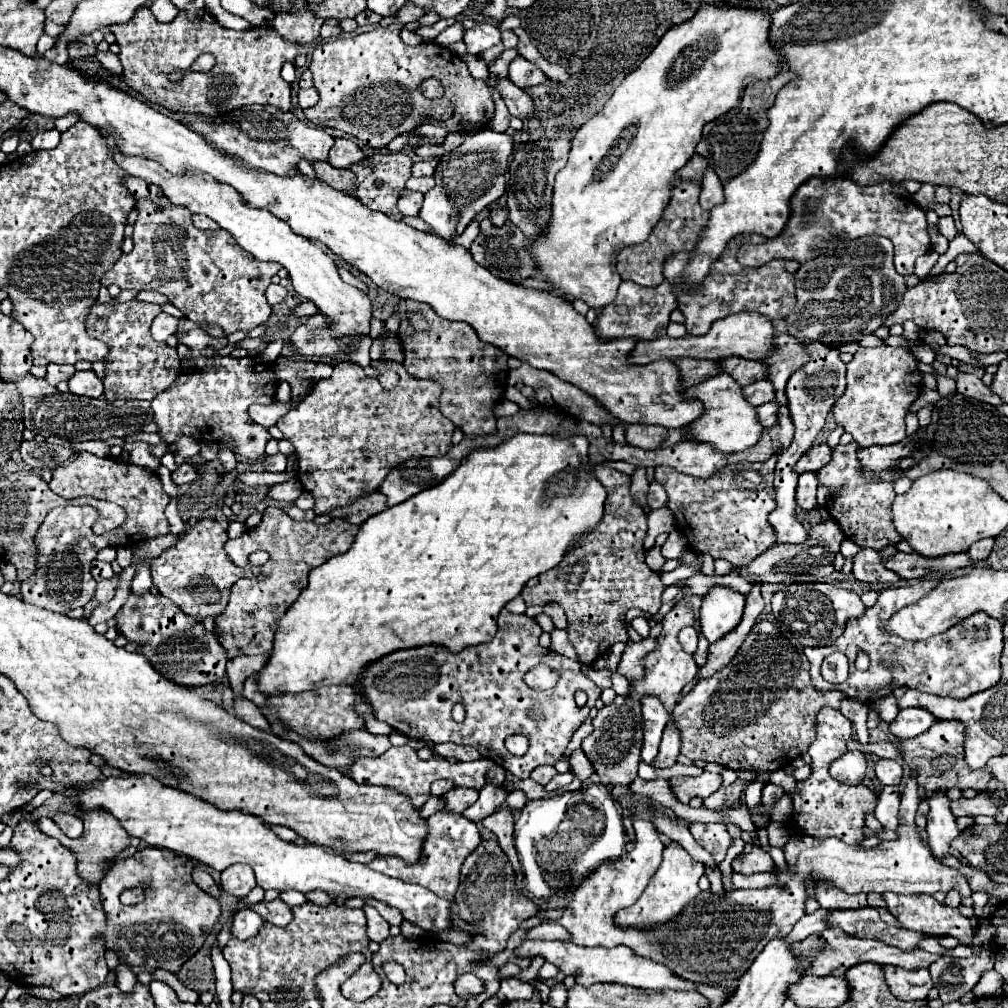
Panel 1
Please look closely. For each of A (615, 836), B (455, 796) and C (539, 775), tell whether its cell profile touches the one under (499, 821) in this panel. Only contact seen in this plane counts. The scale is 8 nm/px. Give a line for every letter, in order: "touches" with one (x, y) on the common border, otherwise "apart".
A: touches (516, 852)
B: apart
C: apart

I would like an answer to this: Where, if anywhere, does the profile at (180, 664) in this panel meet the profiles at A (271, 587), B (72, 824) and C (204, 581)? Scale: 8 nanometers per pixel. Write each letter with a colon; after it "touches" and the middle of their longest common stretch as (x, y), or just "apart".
A: touches (221, 644)
B: apart
C: touches (180, 609)

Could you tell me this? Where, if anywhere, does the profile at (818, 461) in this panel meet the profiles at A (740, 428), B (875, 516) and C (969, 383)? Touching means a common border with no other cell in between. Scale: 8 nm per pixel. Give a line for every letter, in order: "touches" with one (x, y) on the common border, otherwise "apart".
A: apart
B: touches (827, 462)
C: apart

